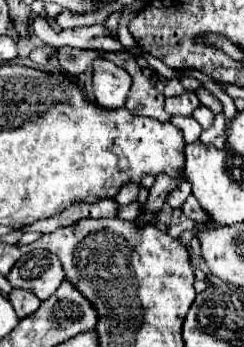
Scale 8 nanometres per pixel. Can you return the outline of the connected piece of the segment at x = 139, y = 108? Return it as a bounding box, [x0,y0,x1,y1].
[125,60,170,121]

